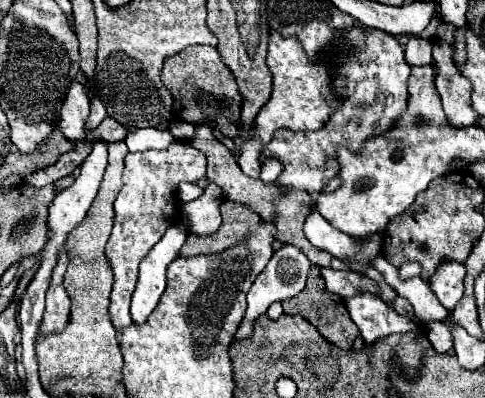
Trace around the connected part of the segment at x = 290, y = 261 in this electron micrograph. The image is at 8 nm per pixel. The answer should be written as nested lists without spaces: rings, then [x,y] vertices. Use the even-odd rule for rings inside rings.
[[[283,245],[279,251],[273,253],[271,261],[267,263],[267,267],[257,275],[255,283],[251,285],[249,293],[247,293],[247,313],[235,333],[237,339],[245,339],[253,333],[253,321],[263,315],[267,311],[267,307],[273,303],[273,301],[283,301],[283,299],[289,299],[289,297],[295,297],[297,293],[303,291],[305,287],[305,279],[307,279],[307,273],[309,273],[309,259],[305,257],[305,253],[299,249],[299,247],[293,247],[293,245]]]

